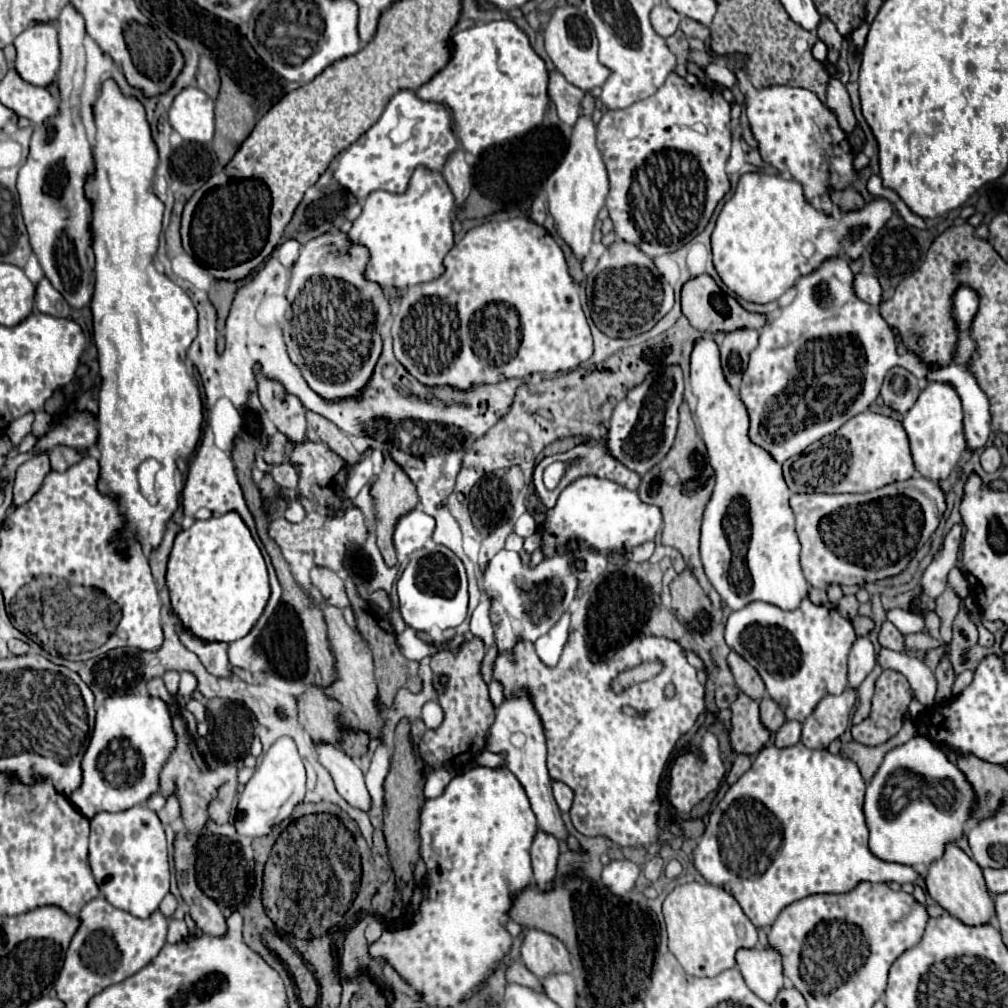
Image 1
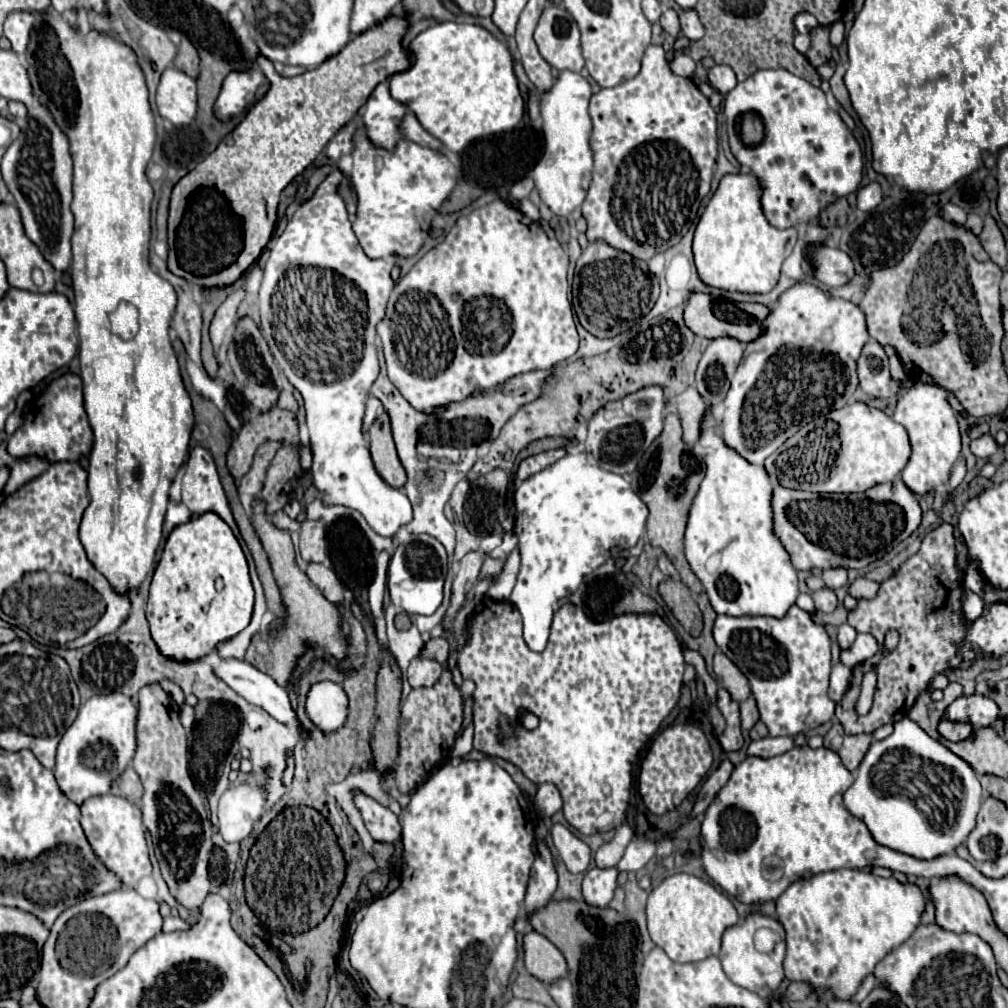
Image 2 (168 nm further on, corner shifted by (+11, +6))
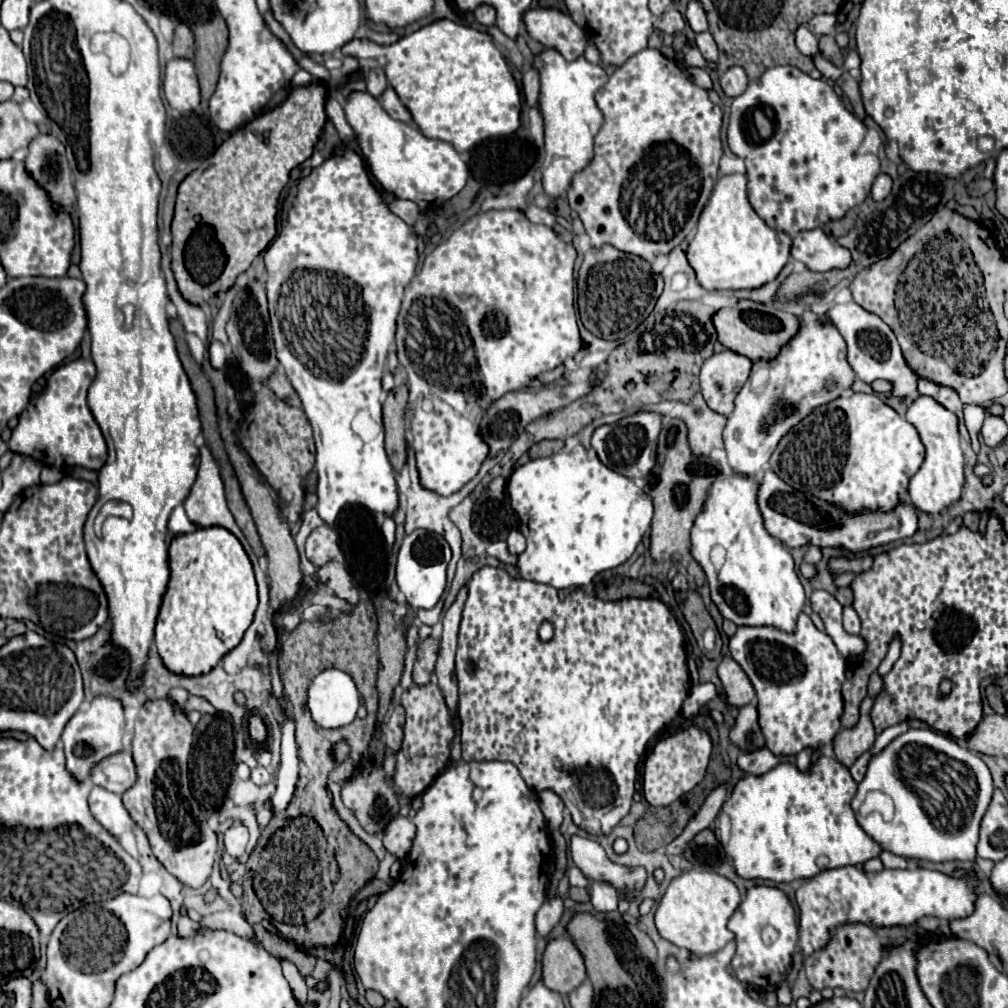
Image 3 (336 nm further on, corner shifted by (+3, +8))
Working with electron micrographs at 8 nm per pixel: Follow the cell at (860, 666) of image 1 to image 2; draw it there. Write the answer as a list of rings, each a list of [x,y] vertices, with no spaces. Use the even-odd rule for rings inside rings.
[[[848,623],[838,627],[838,643],[840,643],[842,649],[848,649],[854,639],[856,639],[856,629],[854,627],[850,627]]]

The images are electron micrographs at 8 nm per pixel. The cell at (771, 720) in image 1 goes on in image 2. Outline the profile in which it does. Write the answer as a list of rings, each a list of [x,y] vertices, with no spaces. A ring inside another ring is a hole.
[[[748,697],[746,701],[740,703],[742,729],[744,729],[744,731],[750,731],[758,719],[760,719],[760,715],[758,715],[758,709],[756,709],[756,701],[754,701],[754,697]]]

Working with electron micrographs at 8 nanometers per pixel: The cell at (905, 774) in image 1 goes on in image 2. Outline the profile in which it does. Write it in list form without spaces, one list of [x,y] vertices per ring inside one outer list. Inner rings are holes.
[[[902,717],[894,723],[894,733],[882,741],[874,741],[864,755],[856,771],[856,779],[852,787],[844,793],[846,809],[862,819],[872,837],[894,851],[912,855],[916,859],[932,859],[944,853],[952,853],[958,845],[962,845],[968,833],[976,825],[976,815],[982,803],[982,787],[976,777],[976,771],[950,749],[946,749],[940,741],[926,735],[918,723]],[[922,767],[944,767],[948,777],[956,777],[956,797],[954,807],[946,807],[946,819],[940,819],[940,825],[934,827],[928,815],[916,807],[916,791],[912,773],[922,773]]]

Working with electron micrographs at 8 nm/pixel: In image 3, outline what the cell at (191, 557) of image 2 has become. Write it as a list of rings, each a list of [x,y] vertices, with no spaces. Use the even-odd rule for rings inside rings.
[[[198,527],[192,533],[174,537],[170,543],[168,561],[170,581],[156,621],[156,645],[164,665],[170,671],[196,677],[216,667],[216,663],[242,641],[244,631],[254,621],[254,611],[258,607],[258,587],[252,563],[242,543],[224,527]]]

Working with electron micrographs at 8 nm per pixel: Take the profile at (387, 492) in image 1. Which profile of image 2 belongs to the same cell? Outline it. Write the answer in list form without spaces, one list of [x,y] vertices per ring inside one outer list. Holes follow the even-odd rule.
[[[382,411],[376,417],[376,421],[370,425],[368,441],[370,441],[370,453],[374,459],[374,467],[382,475],[382,479],[392,487],[404,487],[406,471],[396,455],[388,413]]]

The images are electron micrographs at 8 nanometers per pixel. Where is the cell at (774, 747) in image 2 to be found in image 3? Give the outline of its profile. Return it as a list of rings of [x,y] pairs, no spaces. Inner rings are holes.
[[[762,747],[758,751],[742,751],[738,757],[738,765],[740,769],[744,769],[746,773],[752,775],[762,775],[764,771],[776,767],[780,763],[780,757],[776,757],[768,747]]]

